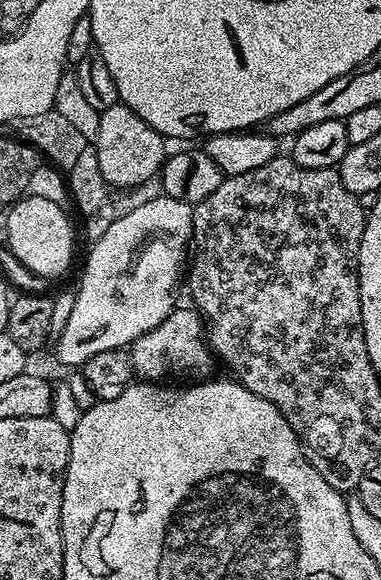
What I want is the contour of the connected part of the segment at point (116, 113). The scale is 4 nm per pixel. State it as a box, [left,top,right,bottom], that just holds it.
[92,103,168,188]

